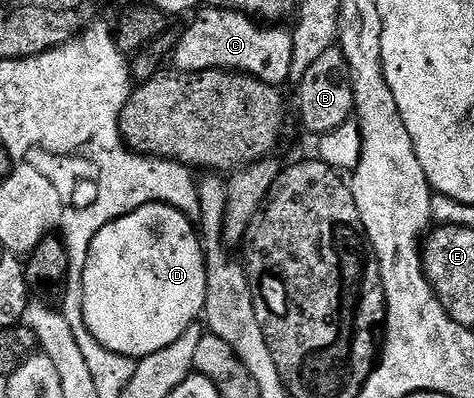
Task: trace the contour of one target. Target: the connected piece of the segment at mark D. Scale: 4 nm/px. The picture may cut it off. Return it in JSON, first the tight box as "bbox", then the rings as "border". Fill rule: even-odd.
{"bbox":[83,203,207,361],"border":[[[148,203],[99,229],[91,241],[91,249],[87,253],[87,265],[83,269],[83,313],[87,329],[91,329],[91,337],[103,345],[105,353],[109,355],[122,355],[125,359],[136,361],[146,359],[151,353],[159,353],[159,349],[167,349],[174,341],[179,341],[183,333],[192,323],[198,322],[205,314],[207,301],[207,265],[205,264],[205,251],[201,248],[201,237],[194,220],[189,219],[179,209],[166,203]]]}

